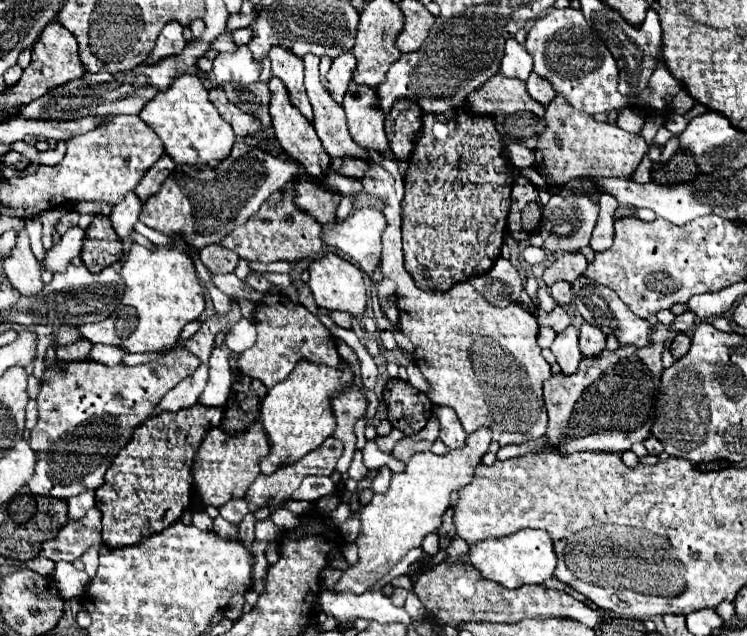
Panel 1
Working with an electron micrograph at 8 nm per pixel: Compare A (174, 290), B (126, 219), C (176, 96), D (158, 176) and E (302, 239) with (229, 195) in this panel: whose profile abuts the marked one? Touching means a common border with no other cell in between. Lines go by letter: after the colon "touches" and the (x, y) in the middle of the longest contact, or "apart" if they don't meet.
A: touches (184, 239)
B: touches (140, 211)
C: touches (209, 165)
D: touches (160, 184)
E: touches (258, 210)

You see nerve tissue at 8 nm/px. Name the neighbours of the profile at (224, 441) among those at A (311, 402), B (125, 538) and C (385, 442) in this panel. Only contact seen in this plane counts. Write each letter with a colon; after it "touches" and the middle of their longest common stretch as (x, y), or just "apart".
A: touches (269, 442)
B: touches (196, 454)
C: apart

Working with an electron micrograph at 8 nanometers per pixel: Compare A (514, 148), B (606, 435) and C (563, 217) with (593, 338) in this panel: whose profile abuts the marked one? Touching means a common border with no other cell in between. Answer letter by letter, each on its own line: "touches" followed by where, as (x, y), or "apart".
A: apart
B: touches (593, 355)
C: apart

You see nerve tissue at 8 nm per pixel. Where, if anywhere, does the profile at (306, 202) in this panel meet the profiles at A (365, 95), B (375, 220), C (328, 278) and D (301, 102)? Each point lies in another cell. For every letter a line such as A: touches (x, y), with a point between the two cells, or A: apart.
A: apart
B: touches (330, 222)
C: apart
D: apart

